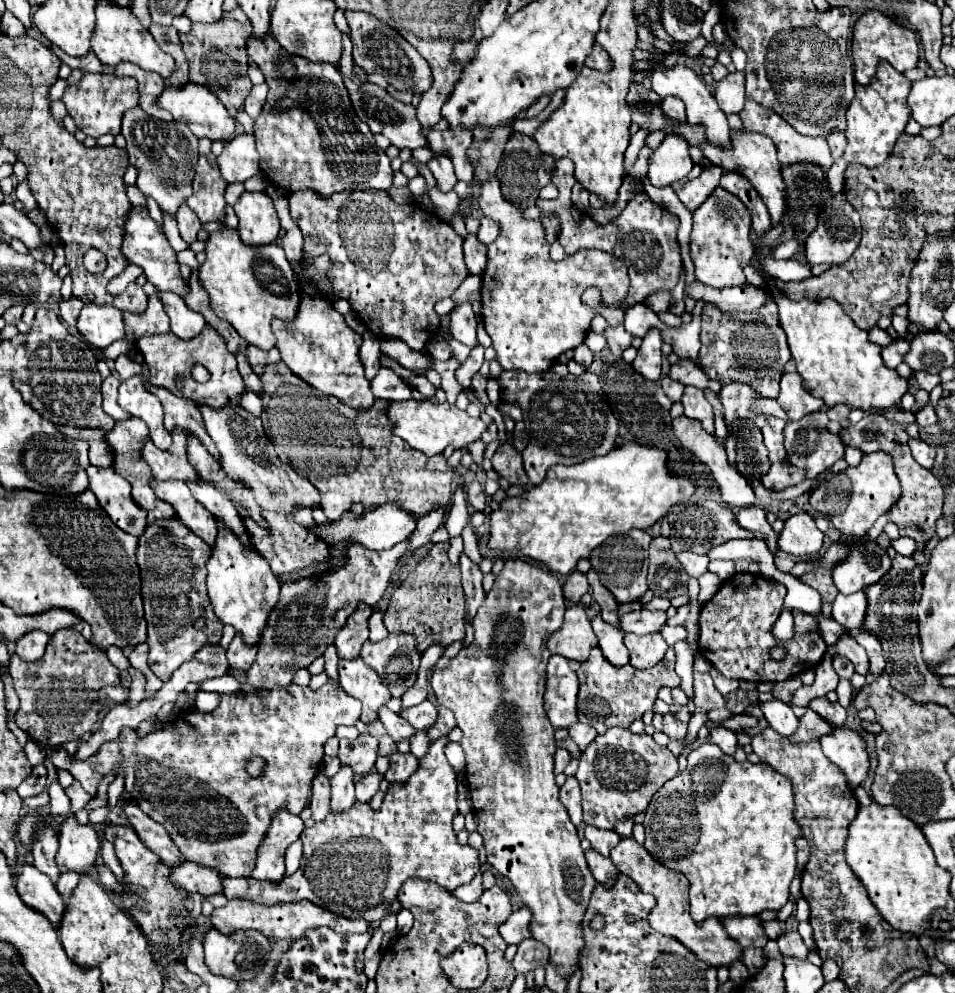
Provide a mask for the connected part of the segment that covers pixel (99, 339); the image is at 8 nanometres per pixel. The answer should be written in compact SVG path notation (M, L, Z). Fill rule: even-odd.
M94 302L84 304L76 328L80 336L98 348L106 348L112 342L124 338L124 324L122 324L122 312L114 306L100 306Z

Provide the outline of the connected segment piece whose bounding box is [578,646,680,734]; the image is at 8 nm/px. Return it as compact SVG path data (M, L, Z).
M594 646L588 660L582 662L578 670L578 682L580 682L578 720L588 726L594 726L598 734L604 734L612 726L628 728L630 722L640 720L646 710L652 710L656 694L662 686L668 686L668 688L680 686L680 676L674 672L674 664L676 664L676 652L672 646L668 648L666 656L656 666L646 668L646 670L638 670L630 664L612 666L604 658L602 650Z

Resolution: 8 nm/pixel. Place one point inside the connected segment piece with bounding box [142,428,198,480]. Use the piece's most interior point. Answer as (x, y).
(173, 463)

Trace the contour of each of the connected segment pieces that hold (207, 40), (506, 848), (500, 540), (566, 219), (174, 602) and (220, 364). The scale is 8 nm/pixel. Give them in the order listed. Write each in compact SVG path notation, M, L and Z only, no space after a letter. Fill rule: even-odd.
M240 8L226 12L216 24L196 22L188 34L180 34L190 64L190 82L202 82L202 84L214 82L214 86L210 88L216 90L218 98L226 102L226 108L230 110L232 116L244 110L244 100L252 90L252 82L246 72L248 70L246 42L250 34L252 34L252 22Z
M508 560L500 572L500 576L494 582L494 588L486 594L486 602L484 606L480 606L480 610L474 616L474 642L468 644L464 650L460 650L446 668L432 668L432 688L434 694L438 698L440 704L452 708L454 716L456 716L456 724L458 728L464 732L464 738L460 740L460 746L464 748L466 754L466 778L468 778L468 792L470 792L470 800L472 800L472 808L478 820L478 832L484 836L484 848L486 848L486 860L488 864L498 870L502 876L510 878L510 882L514 884L516 892L520 899L530 910L532 910L532 936L540 942L544 942L550 948L550 960L554 964L558 964L558 970L562 976L572 976L578 970L578 954L584 946L582 940L582 932L580 932L580 922L582 916L588 908L590 902L590 894L596 886L596 880L592 878L586 858L584 858L584 850L580 848L580 838L576 834L576 826L572 824L572 820L568 818L568 812L564 808L564 804L558 798L558 784L554 782L554 728L548 722L548 716L544 714L544 706L542 706L542 696L544 696L544 684L546 684L546 662L550 652L546 650L546 640L552 636L554 630L558 630L562 626L562 618L564 618L564 610L566 610L566 600L564 600L564 592L562 592L562 584L558 582L556 576L552 576L550 572L536 568L528 562L522 560Z
M628 442L608 452L606 456L586 460L574 466L552 466L540 486L530 488L530 496L514 496L500 502L500 508L490 514L488 548L496 552L518 552L528 560L544 564L558 576L568 576L576 570L580 558L588 558L606 538L626 534L632 528L648 528L660 520L670 506L688 500L694 484L688 478L674 478L666 470L666 452Z
M568 158L562 159L564 160L563 167L559 166L558 169L557 161L559 160L556 160L555 172L552 177L552 182L560 192L558 198L554 198L554 200L538 200L536 206L540 208L542 216L554 216L554 218L560 222L560 236L558 236L558 242L562 244L562 248L566 250L566 254L574 254L578 248L596 248L596 250L610 252L610 254L622 258L622 260L628 264L628 270L632 272L632 286L630 286L628 298L626 298L626 304L628 304L628 306L634 306L634 304L638 304L638 302L644 302L644 300L646 300L652 292L656 292L656 290L662 290L662 288L672 290L672 288L678 284L678 280L680 280L680 270L682 270L680 246L678 246L678 242L676 242L676 232L678 232L678 226L680 226L678 216L674 216L674 214L670 214L666 208L654 204L654 202L648 198L648 194L640 192L640 194L636 194L636 196L626 204L624 212L622 212L616 220L612 220L610 224L602 226L602 224L594 222L592 218L588 218L586 212L578 210L578 208L572 204L572 200L570 200L570 188L572 193L572 186L575 183L574 164Z
M168 518L152 522L138 536L136 562L140 566L142 580L142 600L148 622L148 664L152 672L164 682L170 680L172 672L180 668L188 658L194 658L196 650L206 642L220 642L224 624L212 614L210 600L206 592L206 566L210 546L192 534L178 518ZM200 610L206 610L208 624L204 630L192 630L192 622Z
M206 326L200 332L200 336L192 338L192 340L180 340L172 332L142 336L136 340L136 348L142 352L144 362L148 362L148 366L150 366L152 384L164 386L172 394L190 398L196 404L208 404L208 406L220 408L220 406L224 406L224 402L240 402L240 392L244 390L244 382L236 368L236 358L232 352L228 352L224 338L212 326ZM190 364L206 366L206 370L212 374L210 380L204 384L198 384L190 374L190 368L192 368Z

